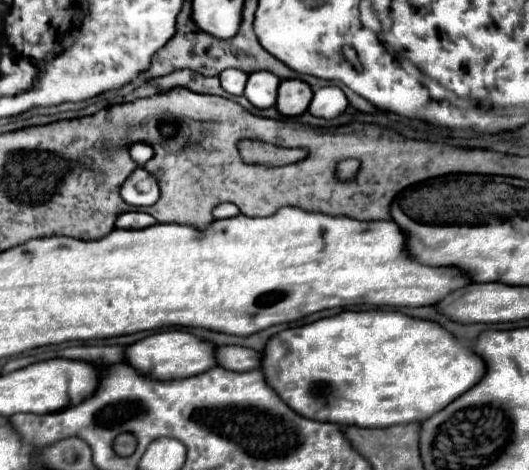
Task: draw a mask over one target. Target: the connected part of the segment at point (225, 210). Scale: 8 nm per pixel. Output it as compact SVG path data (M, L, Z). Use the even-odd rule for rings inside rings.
M220 204L214 208L214 218L220 220L220 218L234 218L238 216L240 210L234 206L234 204Z

